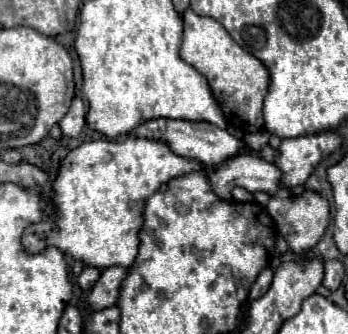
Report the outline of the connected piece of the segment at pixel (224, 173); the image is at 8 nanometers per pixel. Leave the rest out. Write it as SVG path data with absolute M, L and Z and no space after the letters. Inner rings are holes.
M248 153L232 157L230 161L224 161L222 165L210 169L212 169L210 173L212 189L218 193L218 197L226 201L232 199L230 191L234 187L244 187L250 193L264 191L268 195L280 191L282 171L276 165L266 163Z

